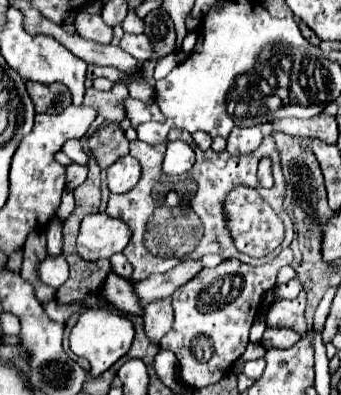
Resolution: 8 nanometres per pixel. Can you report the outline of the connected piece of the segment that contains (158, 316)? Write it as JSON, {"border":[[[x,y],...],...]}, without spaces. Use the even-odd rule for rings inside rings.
{"border":[[[161,299],[153,301],[143,309],[143,329],[147,337],[153,343],[159,343],[159,339],[171,331],[173,327],[173,309],[171,309],[171,299]]]}

